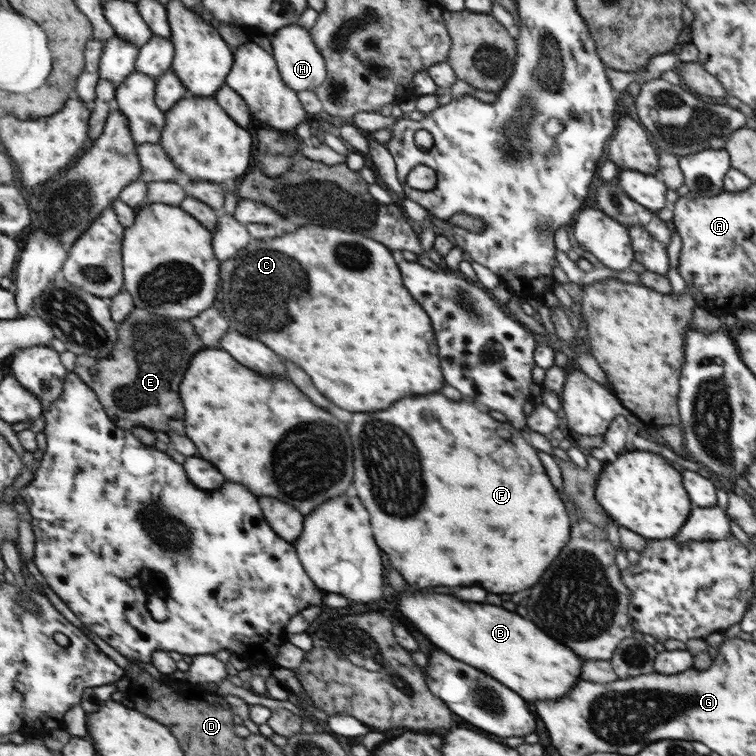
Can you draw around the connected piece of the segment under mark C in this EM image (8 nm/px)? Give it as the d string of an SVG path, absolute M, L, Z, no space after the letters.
M297 228L267 242L253 240L245 252L221 264L221 282L217 306L227 302L227 316L237 322L235 330L245 332L245 336L257 336L263 344L285 344L269 348L297 364L311 378L313 386L343 410L383 410L403 396L429 394L443 384L429 318L403 288L395 260L379 242L333 228Z

